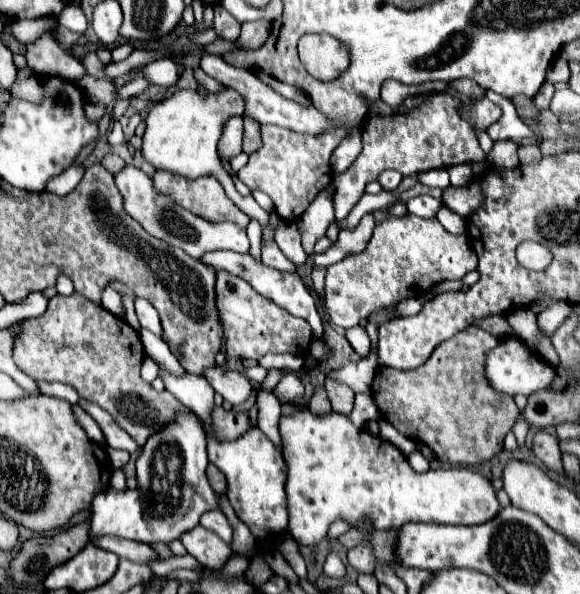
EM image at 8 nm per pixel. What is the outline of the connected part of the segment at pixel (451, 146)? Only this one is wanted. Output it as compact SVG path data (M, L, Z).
M433 92L429 96L411 96L397 110L387 114L379 114L383 102L377 102L369 110L369 118L365 120L363 130L363 150L357 160L341 174L333 176L335 196L335 220L347 218L355 200L363 196L363 188L367 182L375 180L383 170L397 170L401 176L421 174L433 168L449 168L463 162L485 162L485 152L481 150L475 138L475 126L487 130L493 122L501 118L501 108L493 104L489 98L483 98L467 108L467 114L461 116L457 112L463 106L447 92Z

